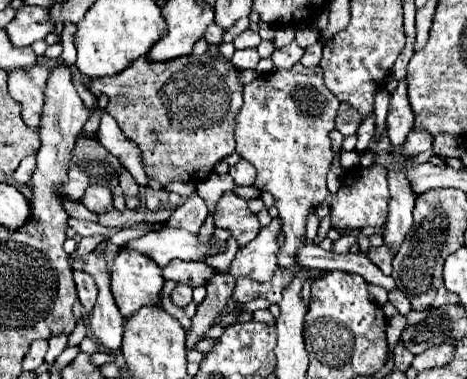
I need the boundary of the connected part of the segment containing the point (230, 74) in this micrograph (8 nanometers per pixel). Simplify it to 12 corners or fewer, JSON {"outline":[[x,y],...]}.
{"outline":[[139,57],[95,97],[145,173],[201,183],[235,151],[223,57]]}

